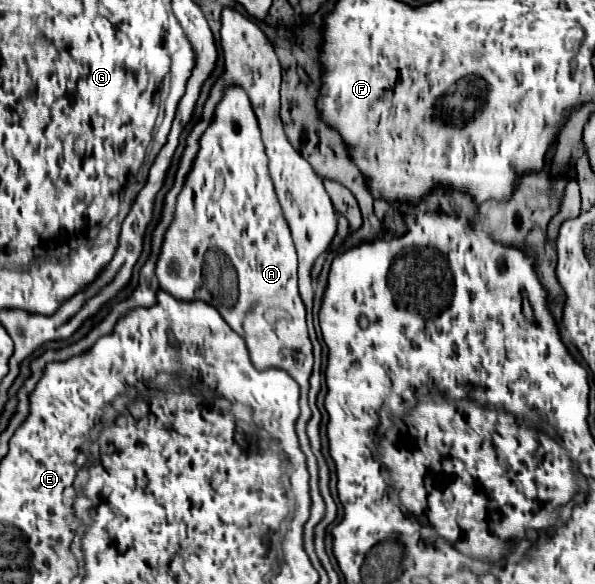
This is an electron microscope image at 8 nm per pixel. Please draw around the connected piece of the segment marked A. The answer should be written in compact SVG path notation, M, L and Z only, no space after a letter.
M237 84L227 86L223 90L223 98L217 102L213 118L211 118L207 130L203 132L203 136L199 138L199 150L197 150L195 160L191 164L191 172L187 174L187 180L183 182L183 192L179 192L179 200L175 202L175 220L165 230L161 252L159 252L159 258L157 258L157 268L155 268L155 276L159 280L161 290L169 292L171 296L175 296L179 300L205 300L205 302L209 302L209 290L205 290L203 280L201 280L201 264L203 264L203 256L209 248L223 250L237 270L239 298L237 298L235 306L231 306L231 308L227 308L223 304L217 304L217 306L223 308L221 310L223 318L247 342L251 362L255 364L255 368L257 370L265 370L269 366L285 368L283 364L287 360L273 360L273 356L277 352L283 352L283 350L293 350L293 352L303 354L303 356L299 356L297 366L289 366L289 362L287 362L285 370L301 386L301 402L299 402L301 404L301 416L297 420L297 436L300 448L305 452L308 471L311 474L309 484L311 484L313 504L311 504L311 516L309 516L309 520L305 524L305 530L303 530L305 532L305 548L307 548L307 554L311 556L315 552L315 546L313 546L315 532L313 530L325 516L325 502L323 502L321 492L319 492L317 458L311 450L309 436L307 436L307 422L311 420L311 408L307 404L307 394L309 394L309 376L311 376L311 370L313 370L313 346L311 346L307 324L305 324L305 304L303 304L303 300L299 296L299 290L297 290L295 246L293 246L293 240L291 240L291 234L289 234L289 226L283 218L281 206L277 202L273 182L271 182L269 172L267 172L267 156L265 156L265 148L263 148L263 142L261 142L261 136L259 136L259 126L257 126L255 114L251 110L251 102L249 102L247 94L243 92L243 88L239 88Z

